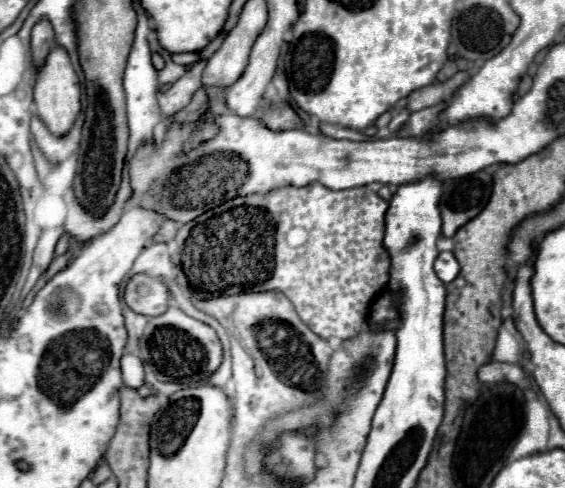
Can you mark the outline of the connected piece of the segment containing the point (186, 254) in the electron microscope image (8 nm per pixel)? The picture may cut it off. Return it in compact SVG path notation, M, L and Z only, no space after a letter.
M310 184L304 188L278 188L272 190L268 194L252 194L252 196L244 196L244 198L234 198L218 208L212 208L208 212L204 212L202 216L198 216L194 220L194 228L190 230L188 238L184 240L184 252L182 252L182 270L186 274L188 280L188 292L192 298L212 298L222 294L228 286L238 284L240 292L266 292L266 290L280 290L288 296L288 300L294 304L300 320L314 330L318 336L322 338L330 338L336 336L340 340L344 338L352 338L356 336L362 326L366 324L368 318L368 306L370 302L376 298L376 294L380 294L388 280L390 280L390 254L384 248L384 216L388 210L388 202L382 200L376 194L374 186L360 186L360 188L350 188L350 190L330 190L322 184Z

